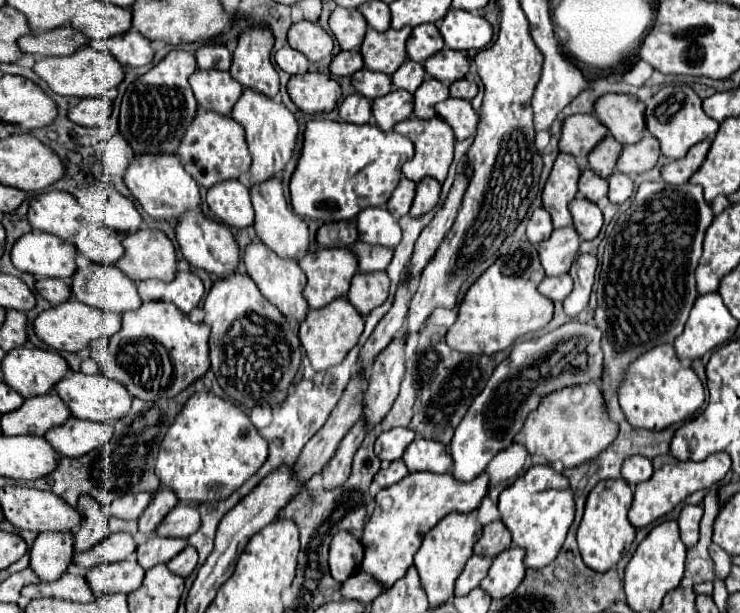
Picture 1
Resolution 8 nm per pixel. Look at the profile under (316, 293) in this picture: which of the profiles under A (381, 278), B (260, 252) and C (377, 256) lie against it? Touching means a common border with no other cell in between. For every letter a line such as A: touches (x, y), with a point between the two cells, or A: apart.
A: touches (350, 283)
B: touches (305, 284)
C: touches (356, 257)

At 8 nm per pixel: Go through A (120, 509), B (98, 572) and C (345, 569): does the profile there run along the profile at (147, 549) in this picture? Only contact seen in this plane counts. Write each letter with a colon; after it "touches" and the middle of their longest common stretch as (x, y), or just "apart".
A: apart
B: touches (141, 565)
C: apart

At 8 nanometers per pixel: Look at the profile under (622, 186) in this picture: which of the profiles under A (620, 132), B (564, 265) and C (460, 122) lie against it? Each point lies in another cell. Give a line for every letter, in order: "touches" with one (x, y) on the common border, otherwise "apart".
A: apart
B: apart
C: apart

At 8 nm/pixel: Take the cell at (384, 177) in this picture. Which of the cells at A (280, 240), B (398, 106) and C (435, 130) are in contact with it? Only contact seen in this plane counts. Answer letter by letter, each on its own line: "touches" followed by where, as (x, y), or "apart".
A: touches (299, 214)
B: touches (381, 128)
C: touches (413, 146)

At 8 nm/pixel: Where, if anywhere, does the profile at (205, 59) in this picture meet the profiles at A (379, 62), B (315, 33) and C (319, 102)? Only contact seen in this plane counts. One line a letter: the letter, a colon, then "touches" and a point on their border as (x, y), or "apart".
A: apart
B: apart
C: apart

